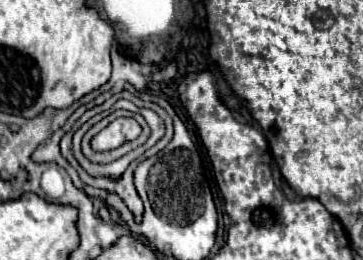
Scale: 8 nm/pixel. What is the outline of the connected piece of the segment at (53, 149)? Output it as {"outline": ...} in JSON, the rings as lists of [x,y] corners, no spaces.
{"outline":[[[58,131],[58,133],[54,133],[52,135],[52,141],[50,143],[46,143],[46,145],[40,145],[38,149],[36,149],[36,153],[34,153],[34,161],[54,161],[54,163],[58,163],[60,167],[64,167],[68,173],[70,173],[70,177],[72,177],[72,165],[62,157],[62,153],[60,153],[60,137],[64,135],[64,131]]]}

